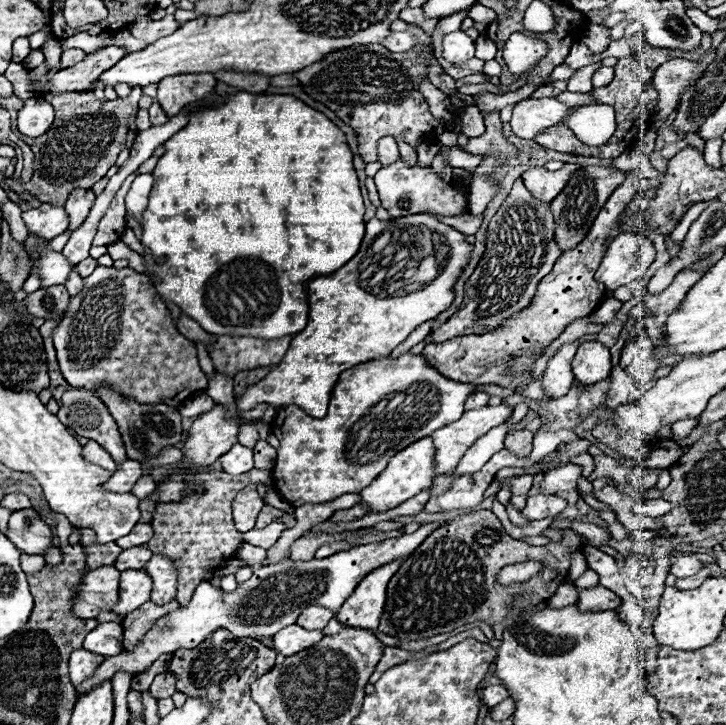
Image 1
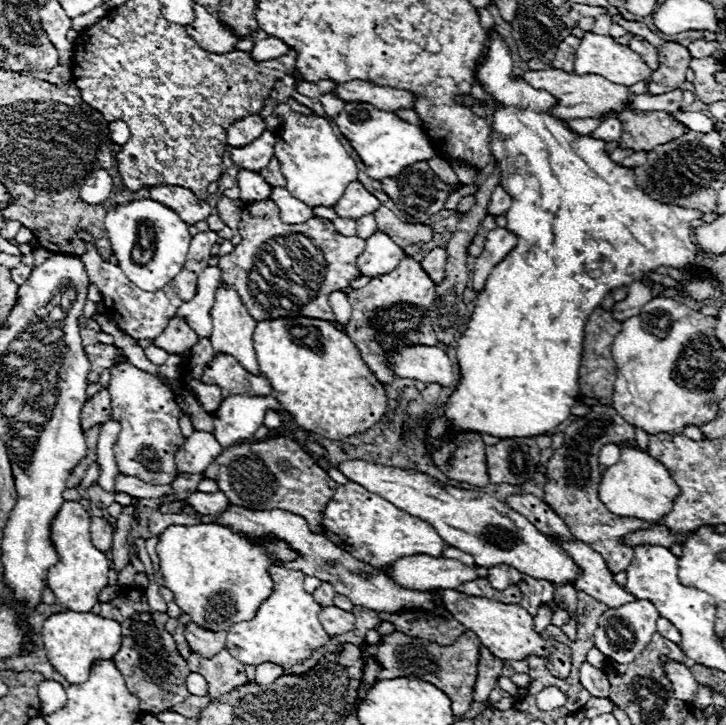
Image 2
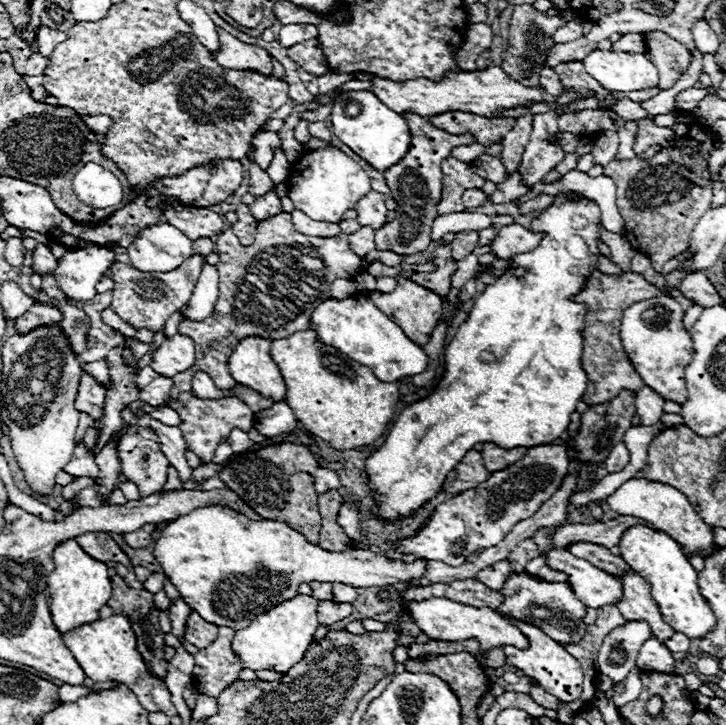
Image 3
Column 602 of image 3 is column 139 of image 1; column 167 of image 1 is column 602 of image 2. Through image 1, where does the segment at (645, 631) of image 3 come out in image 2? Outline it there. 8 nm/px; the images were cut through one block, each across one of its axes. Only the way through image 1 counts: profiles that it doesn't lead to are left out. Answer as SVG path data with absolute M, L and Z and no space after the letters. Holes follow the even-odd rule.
M636 600L624 604L622 608L608 608L604 616L598 620L598 630L594 632L594 646L608 658L618 664L630 664L648 644L652 634L656 632L658 610L648 600Z

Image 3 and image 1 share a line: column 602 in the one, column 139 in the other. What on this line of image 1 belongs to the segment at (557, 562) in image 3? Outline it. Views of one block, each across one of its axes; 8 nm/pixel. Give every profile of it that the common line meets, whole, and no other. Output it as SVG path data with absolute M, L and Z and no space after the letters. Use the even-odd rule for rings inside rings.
M124 570L120 576L118 602L110 612L126 616L128 612L132 612L132 608L138 608L140 604L150 600L150 590L152 578L146 574L146 570Z

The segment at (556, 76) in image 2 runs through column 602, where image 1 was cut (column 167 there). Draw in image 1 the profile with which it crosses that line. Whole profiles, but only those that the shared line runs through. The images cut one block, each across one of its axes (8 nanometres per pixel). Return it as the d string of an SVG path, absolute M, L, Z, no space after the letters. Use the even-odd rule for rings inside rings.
M180 74L168 76L158 84L158 102L172 118L184 106L206 98L216 88L214 74Z

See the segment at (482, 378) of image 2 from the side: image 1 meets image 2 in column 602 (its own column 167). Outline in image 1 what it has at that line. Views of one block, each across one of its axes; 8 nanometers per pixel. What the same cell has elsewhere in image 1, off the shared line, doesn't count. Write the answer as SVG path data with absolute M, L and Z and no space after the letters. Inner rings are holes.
M236 92L232 96L224 96L224 104L220 108L206 108L190 114L188 126L172 136L164 146L166 154L158 160L152 172L154 186L148 198L148 206L142 214L142 244L146 254L158 264L148 268L148 272L154 272L156 276L154 286L158 294L180 306L182 312L196 320L200 326L216 326L216 334L280 338L300 332L308 322L304 282L318 276L330 276L340 270L358 252L364 238L364 202L360 196L360 184L354 170L352 152L346 144L346 136L324 114L312 110L294 96Z

